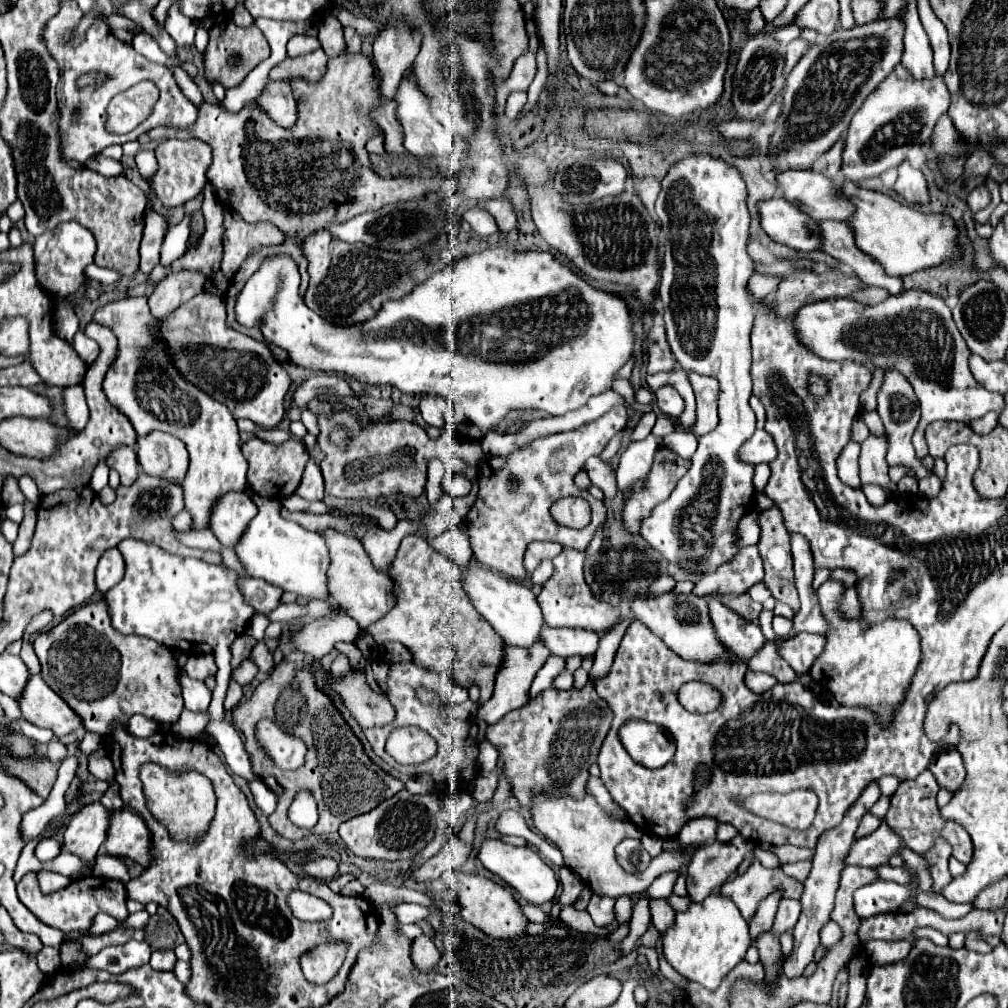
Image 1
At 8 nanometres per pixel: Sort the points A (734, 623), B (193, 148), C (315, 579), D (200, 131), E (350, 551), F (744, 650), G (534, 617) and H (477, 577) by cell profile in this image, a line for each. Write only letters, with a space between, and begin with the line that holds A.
A F
B
C
D
E
G H

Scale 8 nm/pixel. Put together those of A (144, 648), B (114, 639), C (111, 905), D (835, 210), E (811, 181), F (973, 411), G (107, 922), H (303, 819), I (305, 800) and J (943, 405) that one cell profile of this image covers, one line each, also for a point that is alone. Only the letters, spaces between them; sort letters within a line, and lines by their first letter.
A B
C
D E
F J
G
H I

